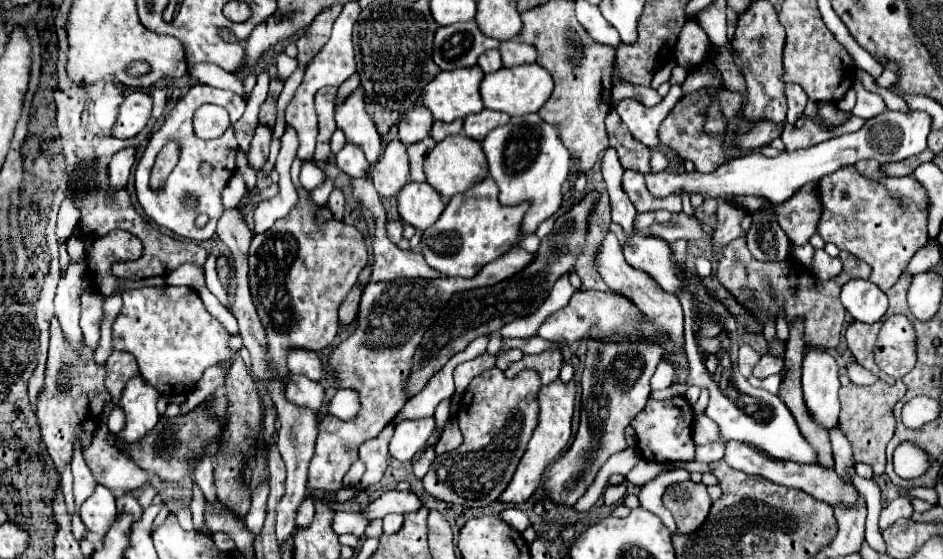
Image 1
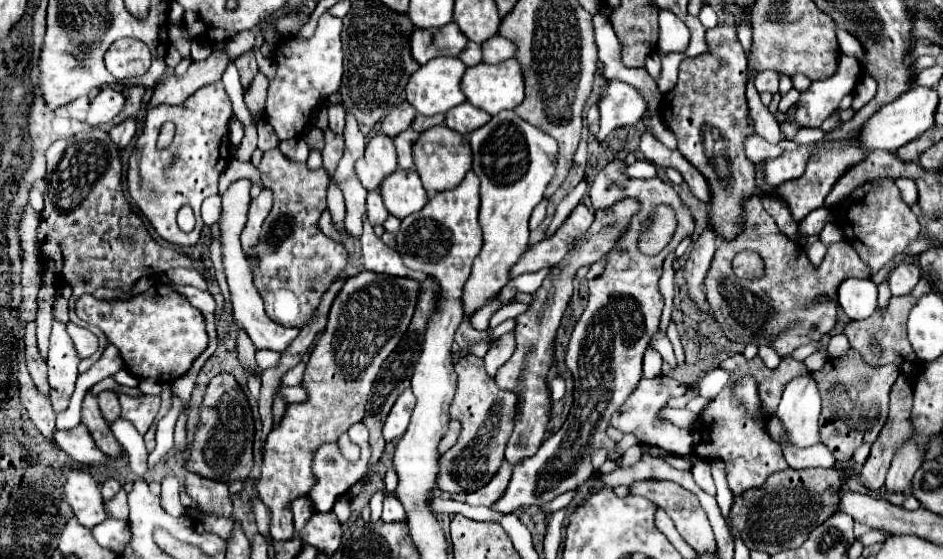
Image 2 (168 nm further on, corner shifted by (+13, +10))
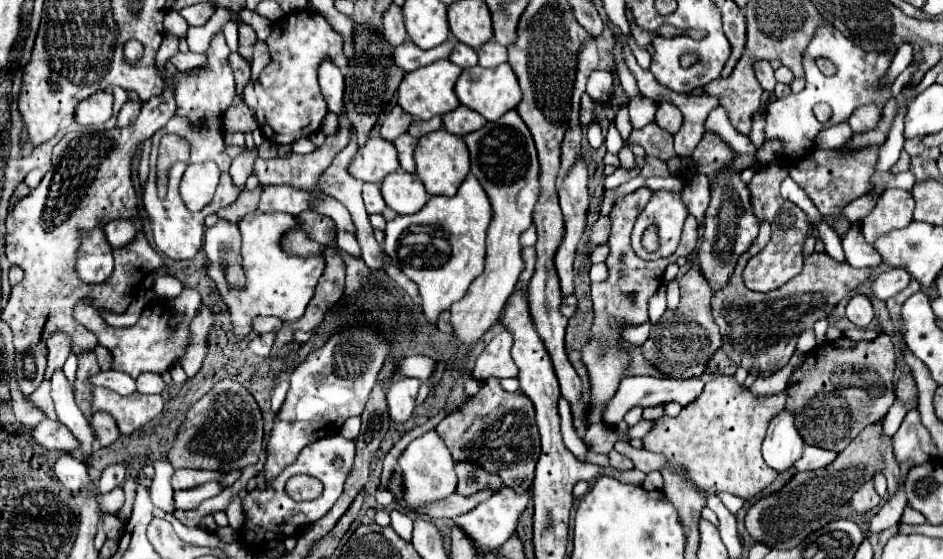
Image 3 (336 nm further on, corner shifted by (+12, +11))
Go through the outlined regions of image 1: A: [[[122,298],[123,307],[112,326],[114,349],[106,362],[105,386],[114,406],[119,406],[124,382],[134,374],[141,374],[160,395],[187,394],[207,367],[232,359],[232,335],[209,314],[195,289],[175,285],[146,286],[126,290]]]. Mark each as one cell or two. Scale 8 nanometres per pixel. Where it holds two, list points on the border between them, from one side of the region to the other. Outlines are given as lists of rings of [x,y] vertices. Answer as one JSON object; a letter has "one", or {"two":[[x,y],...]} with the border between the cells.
{"A":{"two":[[114,348],[130,352],[136,360],[139,373]]}}

